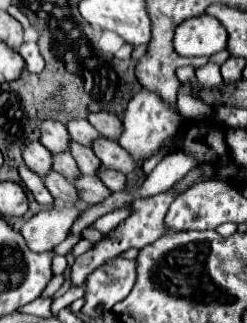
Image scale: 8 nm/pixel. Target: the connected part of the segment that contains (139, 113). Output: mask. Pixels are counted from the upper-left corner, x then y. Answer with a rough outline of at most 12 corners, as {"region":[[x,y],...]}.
{"region":[[140,91],[116,139],[136,167],[180,127],[180,115]]}

